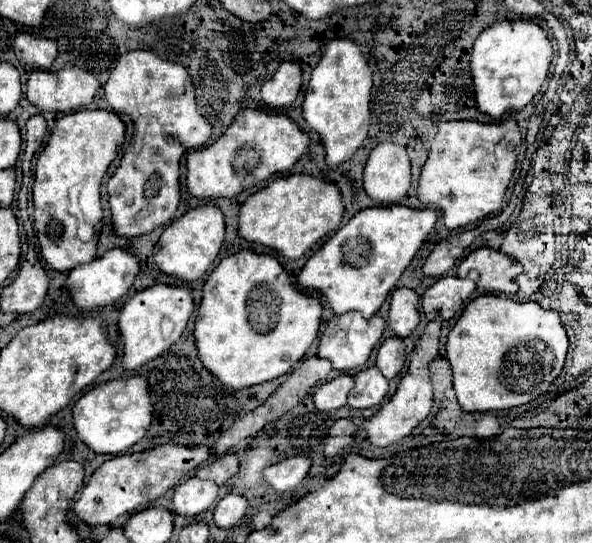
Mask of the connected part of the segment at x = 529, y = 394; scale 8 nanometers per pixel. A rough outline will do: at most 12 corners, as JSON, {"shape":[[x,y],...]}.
{"shape":[[471,300],[445,346],[461,410],[529,404],[563,370],[555,310]]}

